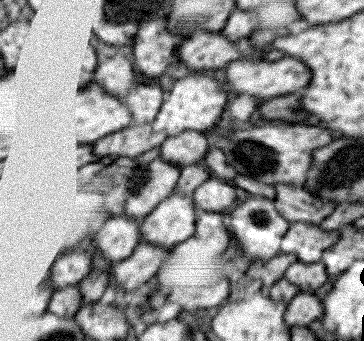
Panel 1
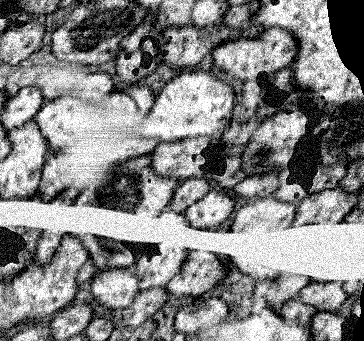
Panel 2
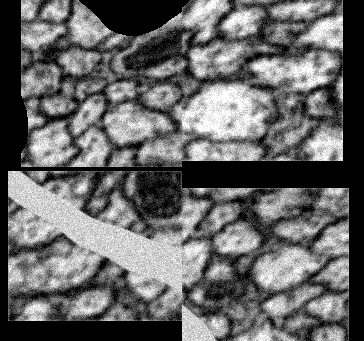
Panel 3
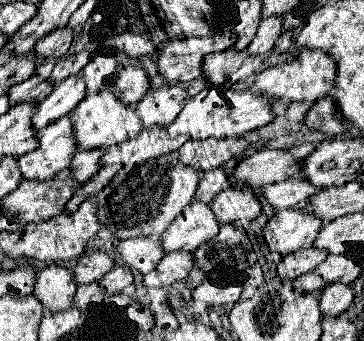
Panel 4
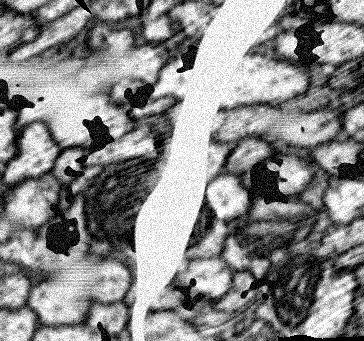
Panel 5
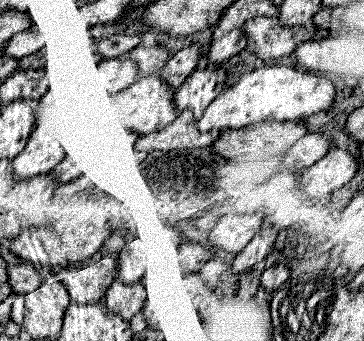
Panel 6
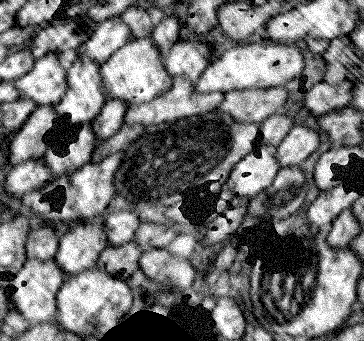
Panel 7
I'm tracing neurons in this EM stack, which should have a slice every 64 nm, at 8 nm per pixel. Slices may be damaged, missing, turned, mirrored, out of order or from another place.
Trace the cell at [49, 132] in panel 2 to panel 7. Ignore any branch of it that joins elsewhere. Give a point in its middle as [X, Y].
[139, 72]

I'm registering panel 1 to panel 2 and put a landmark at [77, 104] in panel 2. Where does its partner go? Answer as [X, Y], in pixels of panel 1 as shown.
[107, 92]

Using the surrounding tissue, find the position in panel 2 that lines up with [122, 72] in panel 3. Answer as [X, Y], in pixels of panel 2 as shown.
[64, 51]

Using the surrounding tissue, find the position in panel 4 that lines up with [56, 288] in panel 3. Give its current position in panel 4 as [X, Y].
[63, 259]

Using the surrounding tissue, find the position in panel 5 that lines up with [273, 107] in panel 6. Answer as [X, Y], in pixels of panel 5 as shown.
[257, 86]

